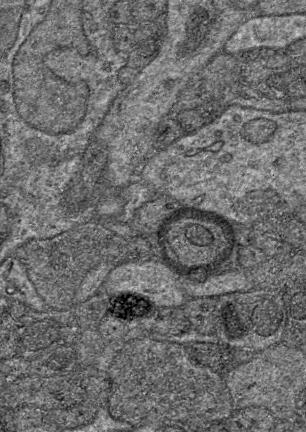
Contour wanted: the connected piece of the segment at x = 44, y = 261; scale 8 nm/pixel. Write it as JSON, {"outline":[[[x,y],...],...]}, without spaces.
{"outline":[[[98,220],[78,225],[50,239],[26,242],[26,272],[48,309],[72,310],[74,294],[85,275],[103,262],[127,262],[127,239],[106,229]]]}

